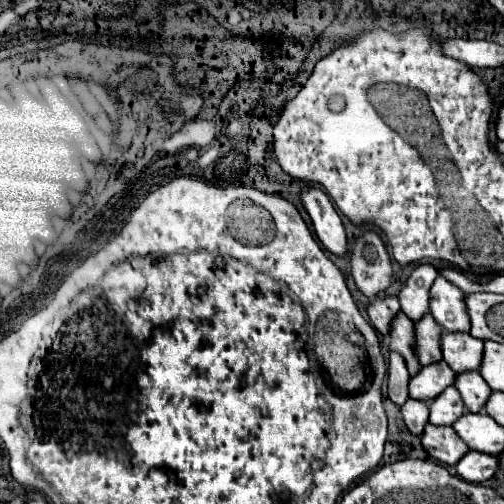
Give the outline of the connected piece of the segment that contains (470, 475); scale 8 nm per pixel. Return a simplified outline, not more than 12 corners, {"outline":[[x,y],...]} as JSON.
{"outline":[[471,450],[457,462],[467,482],[485,482],[495,474],[497,456]]}

